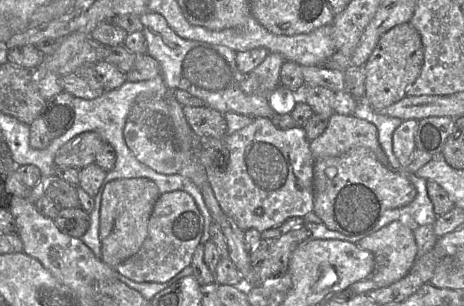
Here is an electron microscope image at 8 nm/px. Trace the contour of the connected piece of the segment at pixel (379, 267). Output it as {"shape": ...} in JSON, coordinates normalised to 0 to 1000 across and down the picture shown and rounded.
{"shape":[[[860,722],[784,771],[767,801],[804,830],[808,869],[791,912],[823,938],[869,908],[899,846],[890,755]]]}

